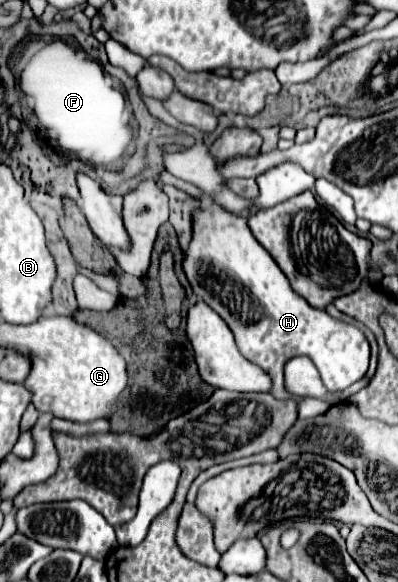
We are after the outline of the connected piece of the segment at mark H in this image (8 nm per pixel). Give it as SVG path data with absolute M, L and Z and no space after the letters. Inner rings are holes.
M217 203L195 209L193 237L185 251L183 271L193 293L209 303L235 335L237 349L245 359L259 365L273 381L271 393L287 399L283 389L283 367L293 357L309 357L329 391L341 391L359 381L369 367L369 343L355 325L333 319L313 309L289 285L273 257L253 237L247 219L221 209Z

